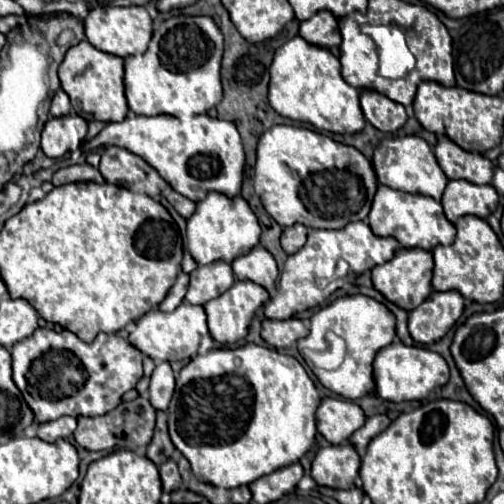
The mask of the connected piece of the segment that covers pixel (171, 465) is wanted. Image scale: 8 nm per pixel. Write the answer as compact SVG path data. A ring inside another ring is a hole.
M168 459L168 463L160 465L160 479L162 479L162 487L164 487L166 493L170 493L170 491L180 487L182 477L178 473L178 465L176 465L174 459Z

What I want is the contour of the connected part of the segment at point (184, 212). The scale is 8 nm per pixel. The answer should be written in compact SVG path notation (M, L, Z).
M170 191L168 195L166 195L166 199L168 199L168 203L184 217L184 219L188 219L192 213L194 213L194 207L196 207L196 203L194 201L190 201L188 197L184 197L184 195L180 195L178 191Z

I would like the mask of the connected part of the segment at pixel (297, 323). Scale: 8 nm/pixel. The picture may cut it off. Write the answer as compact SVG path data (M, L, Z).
M266 319L262 321L262 337L276 349L286 349L308 335L308 327L300 319Z

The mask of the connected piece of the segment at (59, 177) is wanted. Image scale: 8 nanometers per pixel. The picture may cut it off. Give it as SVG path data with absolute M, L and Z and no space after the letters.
M82 163L82 165L72 165L72 167L58 169L58 171L54 173L54 179L52 179L52 183L54 183L56 187L58 187L58 185L66 185L66 183L78 183L78 181L104 183L104 177L102 177L100 171L94 169L92 165Z

